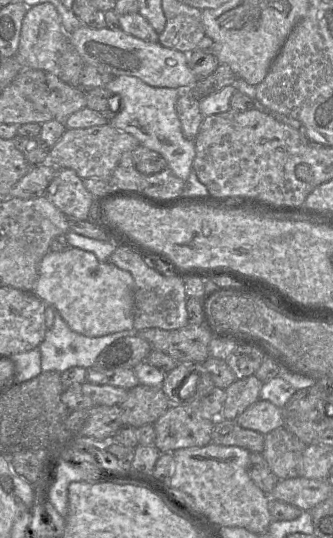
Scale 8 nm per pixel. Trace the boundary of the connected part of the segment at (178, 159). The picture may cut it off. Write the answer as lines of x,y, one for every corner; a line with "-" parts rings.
126,75
112,77
105,88
122,98
122,110
114,114
109,122
117,129
133,135
141,145
158,152
173,174
186,182
193,167
196,150
194,141
184,137
176,113
176,101
183,90
152,87
137,77

